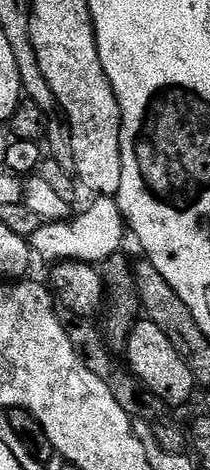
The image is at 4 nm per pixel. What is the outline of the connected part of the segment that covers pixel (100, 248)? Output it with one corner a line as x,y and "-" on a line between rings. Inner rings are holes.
98,196
93,201
91,207
73,223
66,220
44,222
29,240
34,254
48,263
80,262
92,265
118,254
122,250
124,237
127,237
126,219
123,218
119,202
114,196

